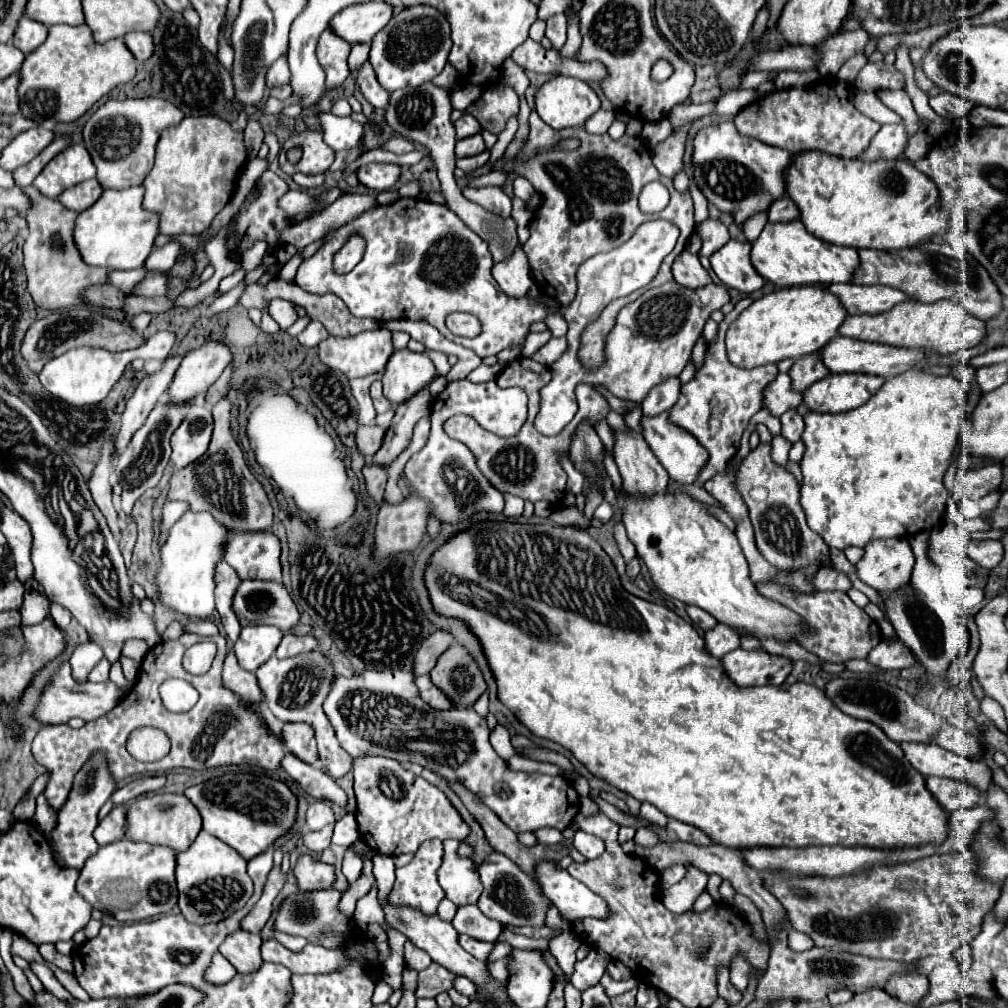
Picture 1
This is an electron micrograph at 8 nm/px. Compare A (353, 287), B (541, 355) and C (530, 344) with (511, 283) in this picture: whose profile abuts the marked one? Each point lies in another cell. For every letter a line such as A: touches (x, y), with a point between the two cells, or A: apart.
A: touches (500, 288)
B: apart
C: apart

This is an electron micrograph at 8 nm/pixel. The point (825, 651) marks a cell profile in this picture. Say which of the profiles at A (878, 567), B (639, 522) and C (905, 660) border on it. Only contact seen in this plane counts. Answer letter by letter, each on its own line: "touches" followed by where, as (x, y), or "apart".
A: apart
B: touches (789, 608)
C: touches (873, 648)

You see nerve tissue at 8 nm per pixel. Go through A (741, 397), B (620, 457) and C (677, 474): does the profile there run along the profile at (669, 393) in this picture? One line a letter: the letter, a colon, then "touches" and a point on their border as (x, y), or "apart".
A: touches (677, 399)
B: apart
C: touches (657, 415)

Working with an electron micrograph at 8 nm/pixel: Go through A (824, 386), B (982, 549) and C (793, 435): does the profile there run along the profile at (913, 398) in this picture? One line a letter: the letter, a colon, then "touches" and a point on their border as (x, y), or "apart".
A: touches (852, 408)
B: apart
C: touches (804, 427)

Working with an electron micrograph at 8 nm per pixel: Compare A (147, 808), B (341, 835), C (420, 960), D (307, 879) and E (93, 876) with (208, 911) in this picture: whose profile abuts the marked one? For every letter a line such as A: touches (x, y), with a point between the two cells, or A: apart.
A: touches (191, 843)
B: apart
C: apart
D: apart
E: touches (176, 888)

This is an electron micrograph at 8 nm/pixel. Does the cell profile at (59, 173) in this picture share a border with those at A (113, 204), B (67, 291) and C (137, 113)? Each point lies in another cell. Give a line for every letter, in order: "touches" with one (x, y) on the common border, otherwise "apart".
A: apart
B: touches (41, 193)
C: touches (90, 157)

